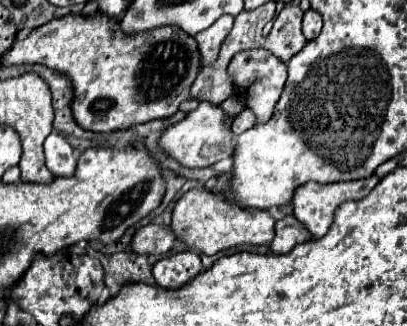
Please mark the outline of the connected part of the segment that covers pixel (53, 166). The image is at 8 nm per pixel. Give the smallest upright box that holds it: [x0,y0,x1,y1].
[45,132,77,176]

